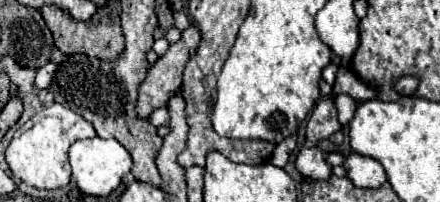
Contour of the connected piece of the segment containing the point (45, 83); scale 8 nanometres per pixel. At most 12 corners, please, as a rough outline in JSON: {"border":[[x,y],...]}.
{"border":[[42,66],[34,78],[34,90],[50,88],[56,66]]}

